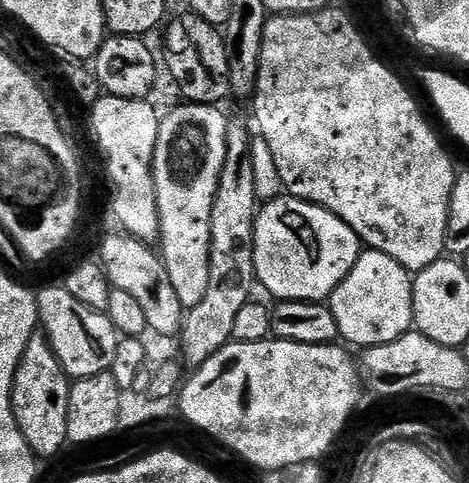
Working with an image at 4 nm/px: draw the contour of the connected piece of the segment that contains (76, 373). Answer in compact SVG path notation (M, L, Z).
M62 286L39 289L36 292L36 311L39 327L48 335L45 336L46 342L69 377L81 380L111 369L121 335L105 313L82 306L82 302Z

